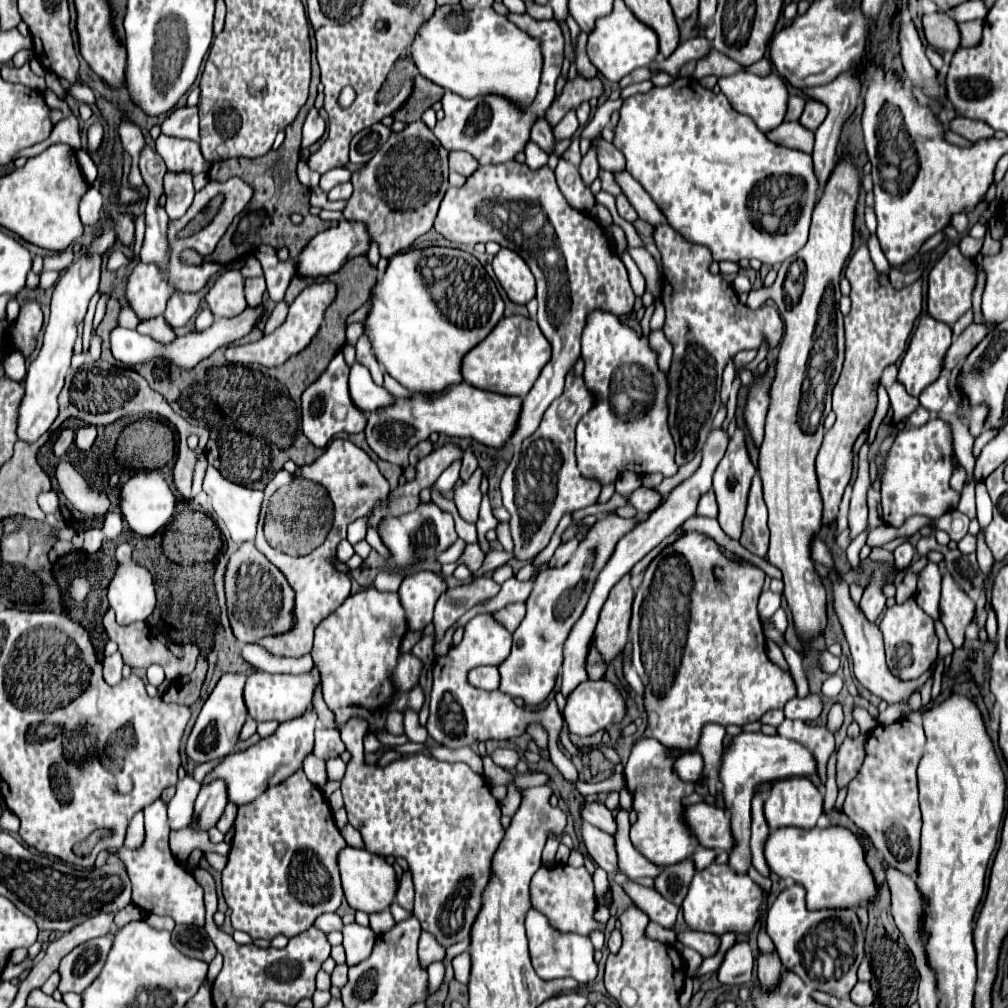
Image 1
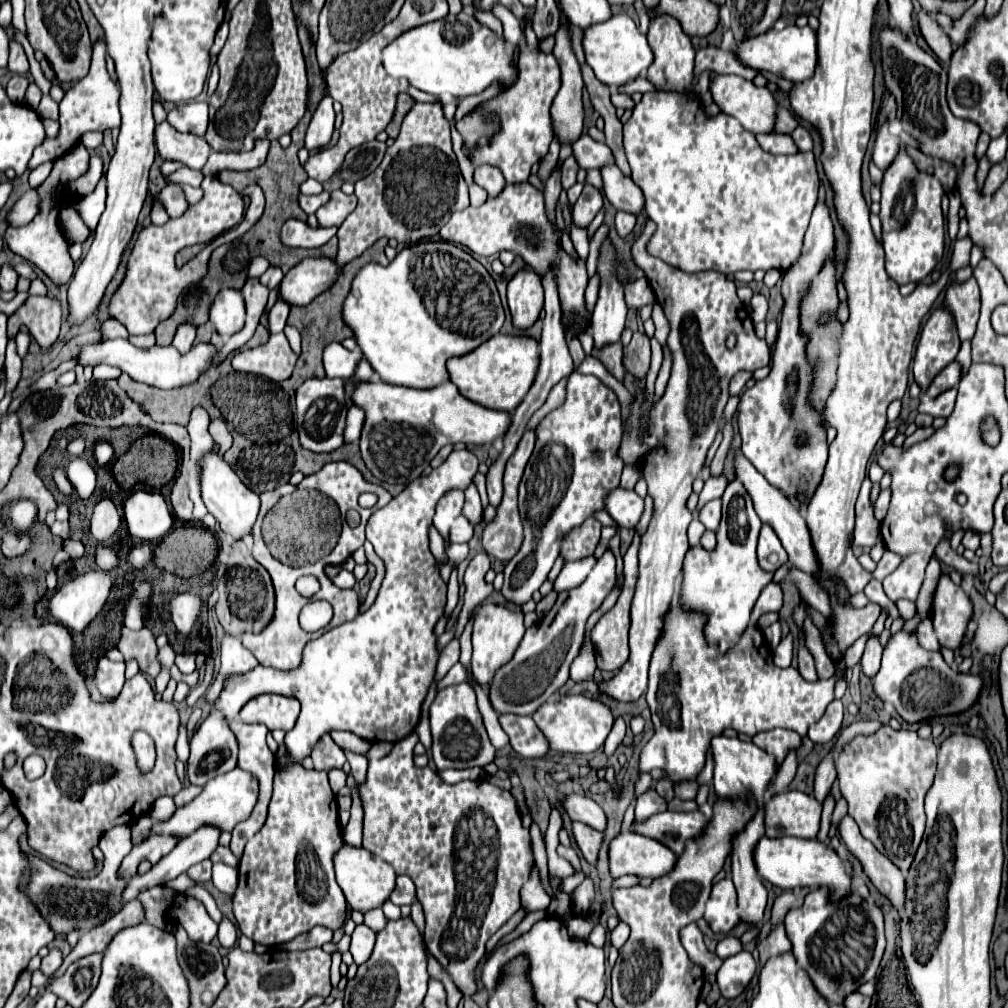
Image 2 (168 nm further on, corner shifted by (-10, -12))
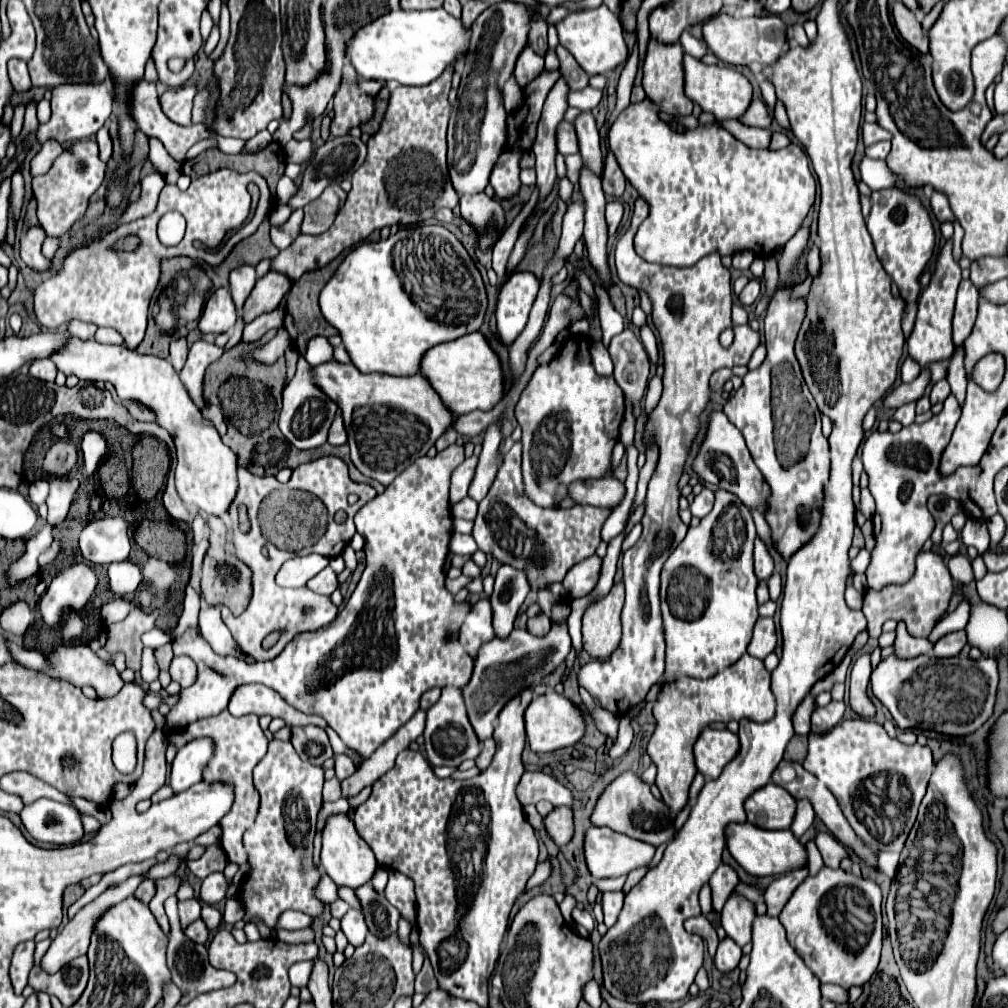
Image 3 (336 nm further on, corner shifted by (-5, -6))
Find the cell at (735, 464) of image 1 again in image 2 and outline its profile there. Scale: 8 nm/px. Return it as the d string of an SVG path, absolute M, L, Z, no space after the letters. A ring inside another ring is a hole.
M732 479L722 495L722 521L716 531L718 545L714 551L704 551L694 547L686 553L680 601L688 609L698 609L708 613L706 639L712 645L730 647L740 633L746 629L750 611L760 595L760 591L772 581L774 573L758 567L756 561L756 541L760 533L760 517L754 511L752 499L738 479Z

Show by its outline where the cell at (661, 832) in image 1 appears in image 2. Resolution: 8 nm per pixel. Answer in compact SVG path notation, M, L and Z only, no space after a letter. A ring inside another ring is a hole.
M634 831L620 833L610 843L610 873L612 877L638 875L638 877L662 877L676 867L676 853L668 851L656 839L636 835Z

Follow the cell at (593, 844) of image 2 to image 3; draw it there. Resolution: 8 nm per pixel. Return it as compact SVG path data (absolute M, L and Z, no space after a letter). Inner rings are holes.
M555 807L545 819L543 827L547 835L559 845L567 845L569 839L573 837L573 813L569 807Z

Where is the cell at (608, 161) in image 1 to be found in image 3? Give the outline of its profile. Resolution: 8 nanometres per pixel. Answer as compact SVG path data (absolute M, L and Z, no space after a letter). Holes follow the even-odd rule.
M561 121L559 129L555 133L557 139L557 151L561 155L571 155L571 153L579 153L579 145L577 145L577 135L575 129L569 121Z

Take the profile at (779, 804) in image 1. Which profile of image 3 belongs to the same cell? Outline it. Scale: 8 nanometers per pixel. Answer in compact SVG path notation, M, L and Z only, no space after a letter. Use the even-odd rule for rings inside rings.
M769 783L747 797L745 813L747 821L761 829L789 829L795 815L797 801L779 785Z

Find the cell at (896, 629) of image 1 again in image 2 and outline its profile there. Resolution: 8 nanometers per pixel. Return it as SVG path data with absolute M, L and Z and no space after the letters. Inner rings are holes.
M900 629L884 645L882 667L874 677L874 691L880 699L894 703L896 711L910 723L936 715L950 715L968 709L980 693L982 679L976 675L960 675L952 671L940 651L928 651L918 643L916 631Z

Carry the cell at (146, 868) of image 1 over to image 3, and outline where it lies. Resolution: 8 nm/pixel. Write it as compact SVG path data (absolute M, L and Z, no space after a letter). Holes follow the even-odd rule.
M197 919L197 921L193 921L193 923L185 929L185 935L187 935L191 941L195 941L195 943L205 943L207 937L209 937L209 931L207 931L205 923L203 923L201 919Z

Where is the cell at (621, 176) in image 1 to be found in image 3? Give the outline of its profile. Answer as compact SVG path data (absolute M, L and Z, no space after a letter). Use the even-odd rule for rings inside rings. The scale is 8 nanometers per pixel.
M583 111L575 119L575 133L579 137L579 153L583 157L583 163L601 177L603 171L603 153L599 147L599 131L595 125L595 117L591 111Z

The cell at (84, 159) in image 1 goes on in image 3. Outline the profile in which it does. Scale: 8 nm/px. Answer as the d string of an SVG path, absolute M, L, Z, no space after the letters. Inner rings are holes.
M85 139L85 141L75 141L70 148L65 149L45 175L33 177L33 193L39 203L37 217L47 237L65 235L85 215L87 201L103 185L105 173L107 173L107 163L99 159L97 141Z

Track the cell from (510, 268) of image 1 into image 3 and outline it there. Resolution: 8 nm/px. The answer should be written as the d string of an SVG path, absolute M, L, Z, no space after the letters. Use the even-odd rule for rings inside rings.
M529 271L513 273L503 285L497 301L497 329L505 345L511 345L525 329L537 291L539 279Z

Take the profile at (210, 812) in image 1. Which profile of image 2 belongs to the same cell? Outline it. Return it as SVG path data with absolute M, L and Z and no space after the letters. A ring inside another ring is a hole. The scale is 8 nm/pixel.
M204 825L204 827L198 827L192 835L180 839L180 843L166 857L162 857L148 873L134 875L130 879L130 883L124 891L124 901L134 899L142 889L148 889L162 881L174 879L180 873L188 871L192 865L196 865L204 859L210 859L210 855L218 847L220 833L222 831L218 827Z

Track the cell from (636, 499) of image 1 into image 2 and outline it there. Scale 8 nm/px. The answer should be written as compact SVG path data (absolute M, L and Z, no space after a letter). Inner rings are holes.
M614 489L606 499L606 511L612 515L612 519L626 527L634 529L644 513L644 499L628 489Z

